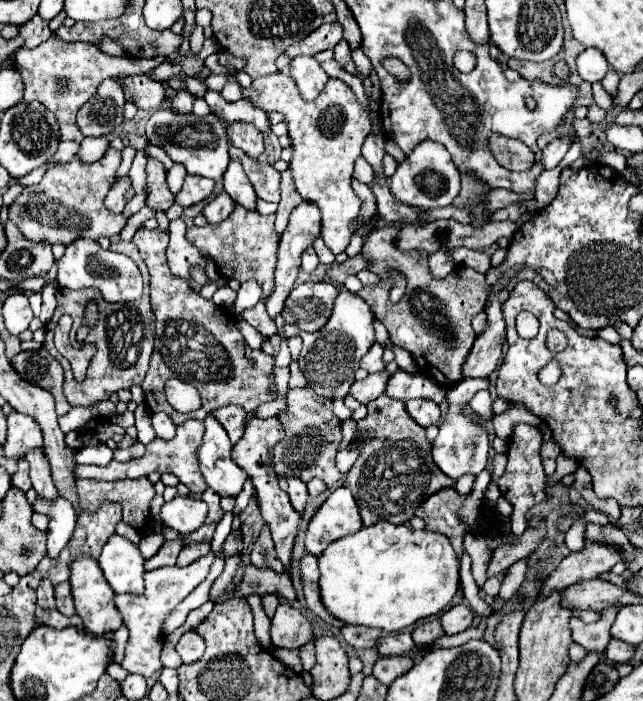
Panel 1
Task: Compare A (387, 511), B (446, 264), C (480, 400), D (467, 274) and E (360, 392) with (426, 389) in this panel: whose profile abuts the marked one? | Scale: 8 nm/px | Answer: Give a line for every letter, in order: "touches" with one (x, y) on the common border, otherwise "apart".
A: touches (394, 398)
B: apart
C: apart
D: touches (432, 379)
E: touches (387, 383)

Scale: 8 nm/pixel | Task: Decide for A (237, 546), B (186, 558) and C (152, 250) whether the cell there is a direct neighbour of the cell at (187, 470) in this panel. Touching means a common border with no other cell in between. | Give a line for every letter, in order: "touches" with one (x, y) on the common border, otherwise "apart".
A: apart
B: apart
C: touches (190, 419)

